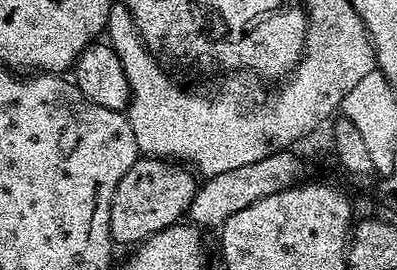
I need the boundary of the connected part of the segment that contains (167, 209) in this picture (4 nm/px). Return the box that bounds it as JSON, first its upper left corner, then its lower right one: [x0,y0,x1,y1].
[110,156,198,246]

